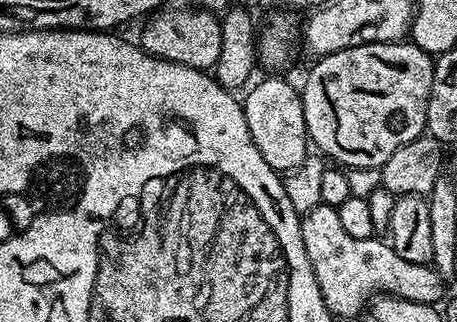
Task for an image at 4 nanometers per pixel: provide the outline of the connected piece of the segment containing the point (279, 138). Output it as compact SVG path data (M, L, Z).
M267 75L264 81L256 80L246 90L247 98L244 96L241 104L249 135L257 151L261 151L261 159L265 159L265 163L269 163L273 170L290 171L308 157L309 138L300 90L296 86L294 89L289 82L282 81L279 77L282 76Z

